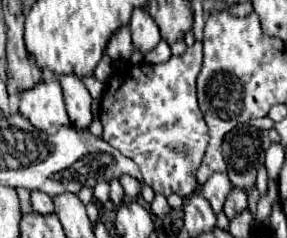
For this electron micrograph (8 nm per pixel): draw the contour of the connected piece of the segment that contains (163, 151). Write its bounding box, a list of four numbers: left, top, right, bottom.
[100,41,208,197]

